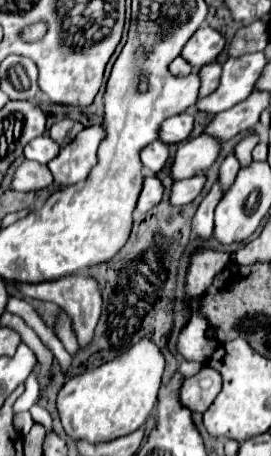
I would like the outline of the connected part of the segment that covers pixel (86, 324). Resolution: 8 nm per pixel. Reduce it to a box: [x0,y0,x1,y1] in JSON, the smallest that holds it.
[16,274,102,346]

